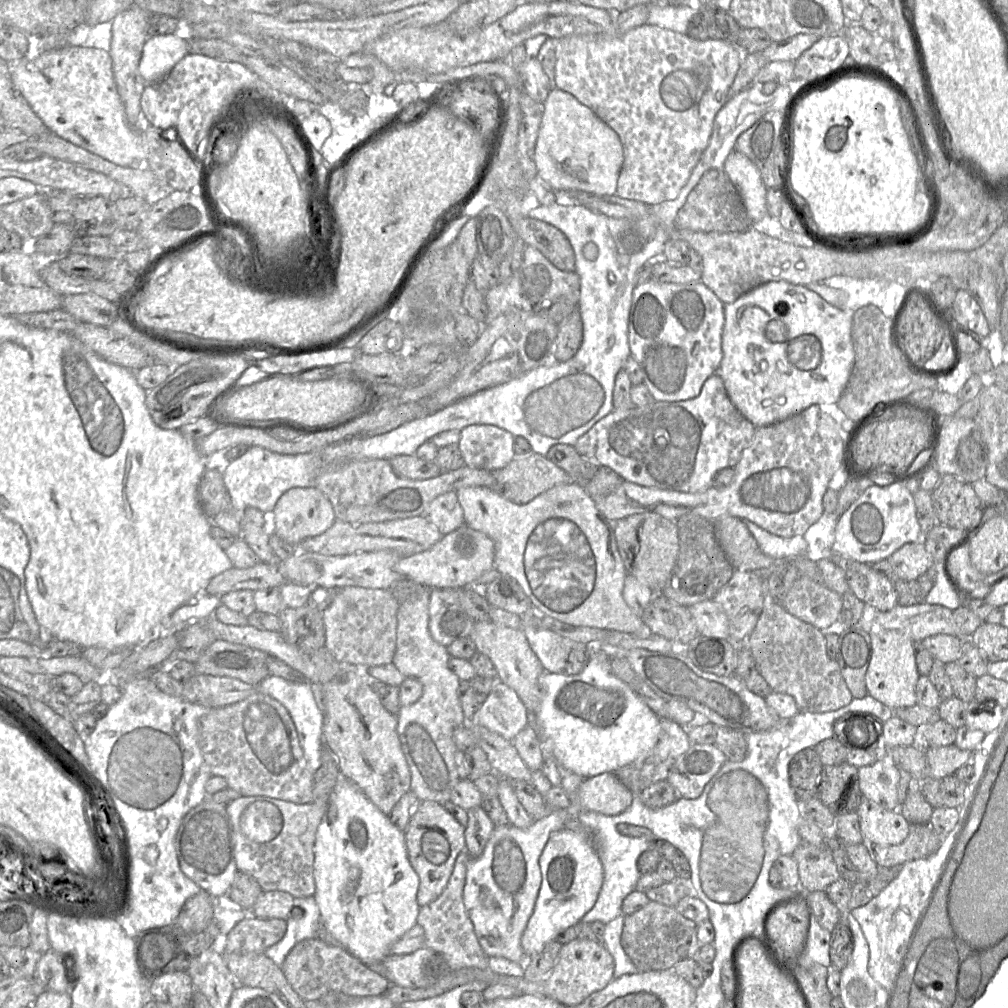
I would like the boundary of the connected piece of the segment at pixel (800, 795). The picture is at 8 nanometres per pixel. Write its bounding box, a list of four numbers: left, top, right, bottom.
[789,748,824,804]

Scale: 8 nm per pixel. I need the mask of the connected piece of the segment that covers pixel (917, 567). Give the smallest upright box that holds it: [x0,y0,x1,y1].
[887,541,933,580]

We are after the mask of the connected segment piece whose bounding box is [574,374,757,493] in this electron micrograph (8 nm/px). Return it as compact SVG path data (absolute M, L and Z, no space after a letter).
M713 374L695 398L614 409L579 437L574 447L582 457L613 469L624 481L695 493L710 488L718 471L738 464L756 430L731 402L722 378Z

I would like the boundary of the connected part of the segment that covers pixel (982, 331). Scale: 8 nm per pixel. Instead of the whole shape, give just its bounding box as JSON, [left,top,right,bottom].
[950,290,990,338]

